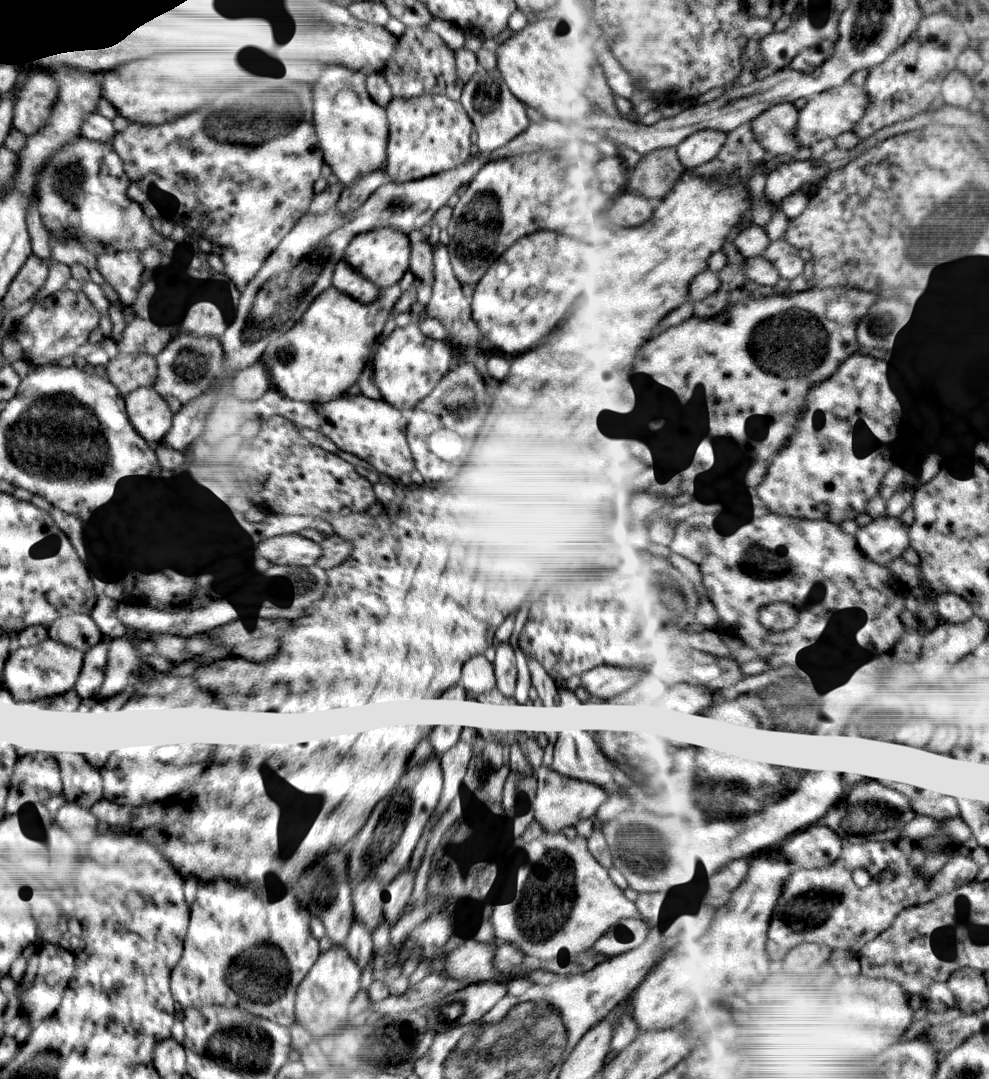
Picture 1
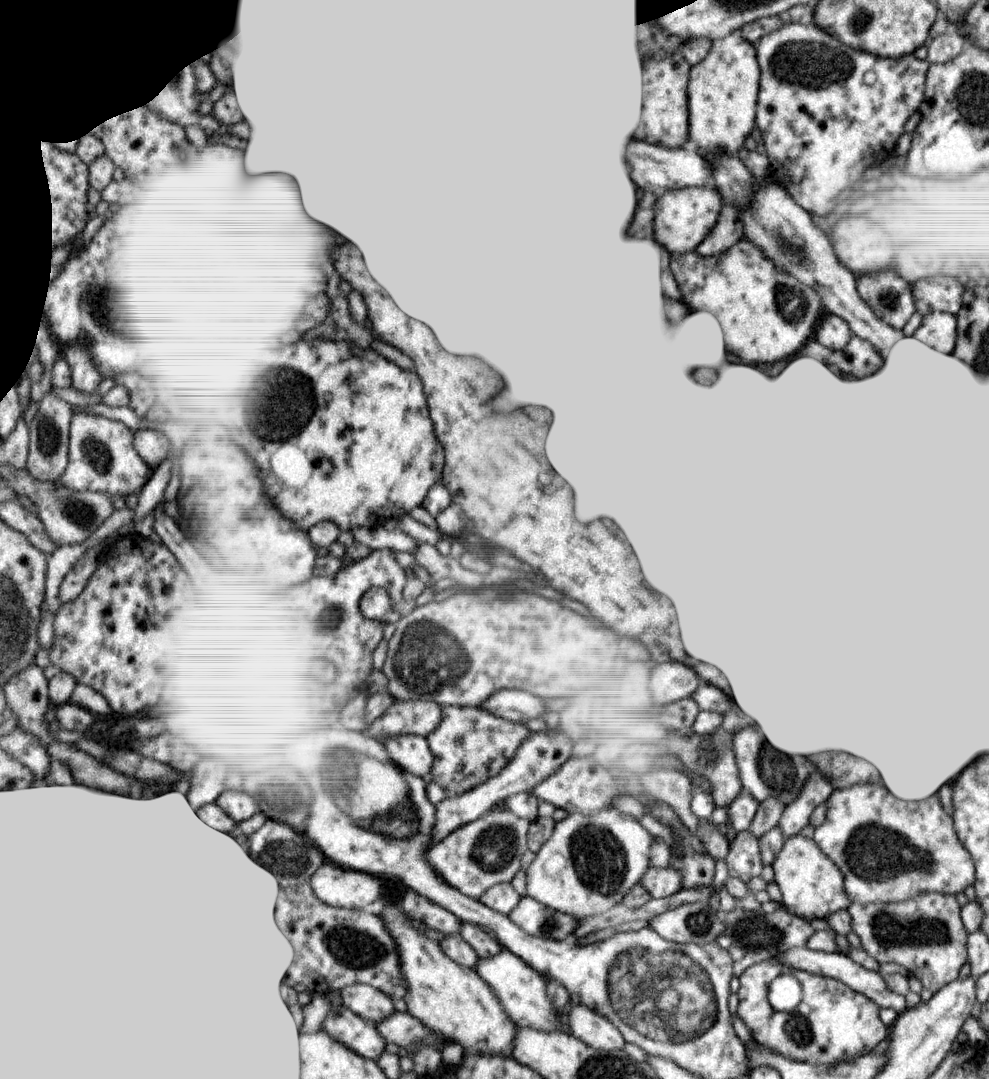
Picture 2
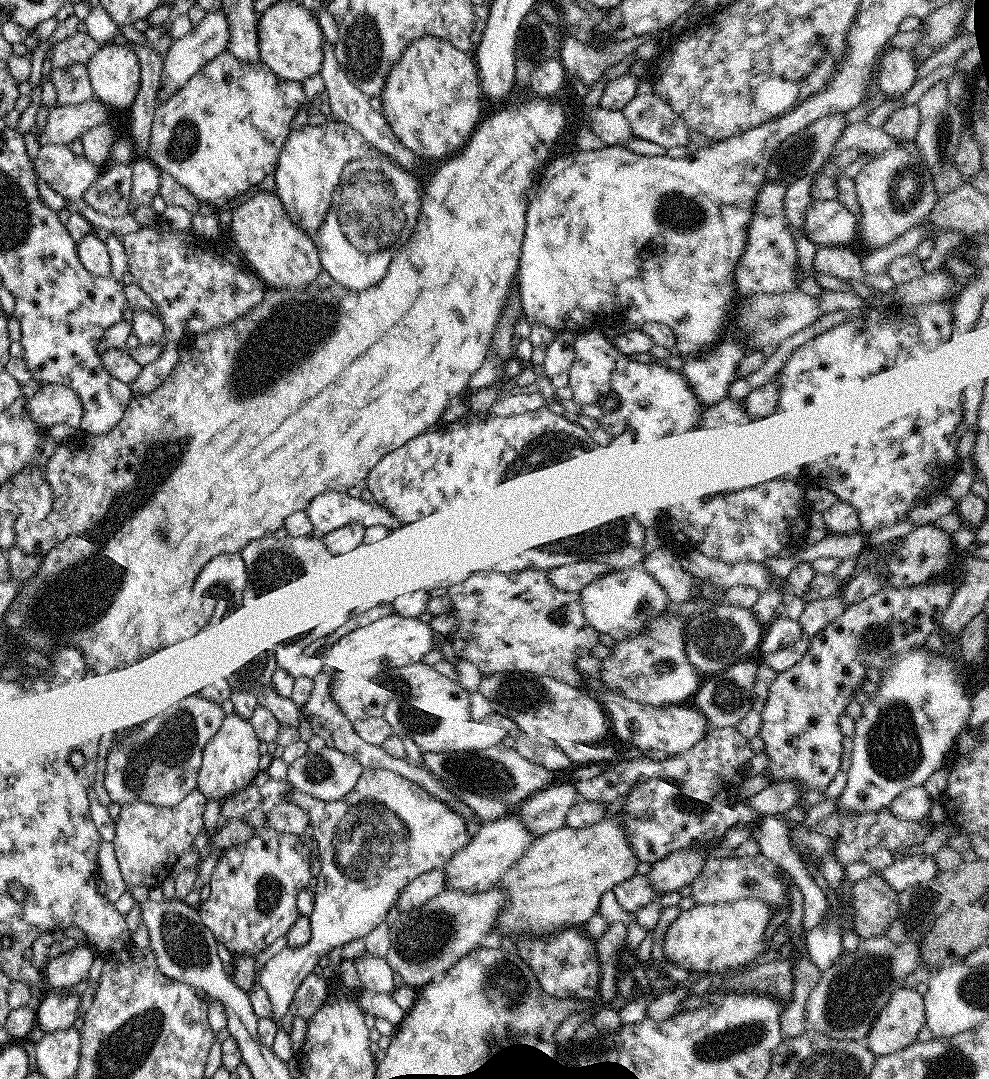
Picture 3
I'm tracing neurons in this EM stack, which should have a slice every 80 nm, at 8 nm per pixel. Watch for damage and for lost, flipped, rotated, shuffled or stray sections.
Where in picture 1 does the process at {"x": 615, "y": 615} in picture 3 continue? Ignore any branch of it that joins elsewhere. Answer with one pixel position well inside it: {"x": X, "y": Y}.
{"x": 688, "y": 700}

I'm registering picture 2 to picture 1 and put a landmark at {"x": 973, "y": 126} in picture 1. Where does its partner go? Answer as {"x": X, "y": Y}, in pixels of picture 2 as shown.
{"x": 94, "y": 209}

